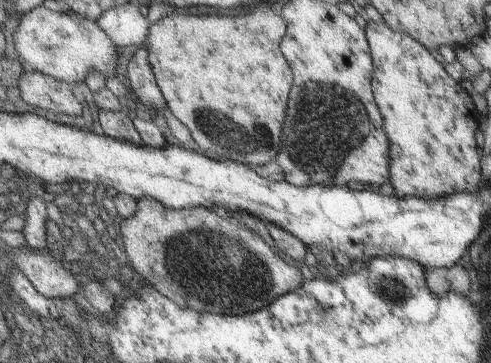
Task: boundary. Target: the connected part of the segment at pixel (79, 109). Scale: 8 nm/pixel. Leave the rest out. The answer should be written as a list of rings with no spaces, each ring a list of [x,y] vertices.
[[[25,71],[18,82],[23,101],[39,109],[67,115],[83,115],[83,105],[71,85],[43,72]]]

